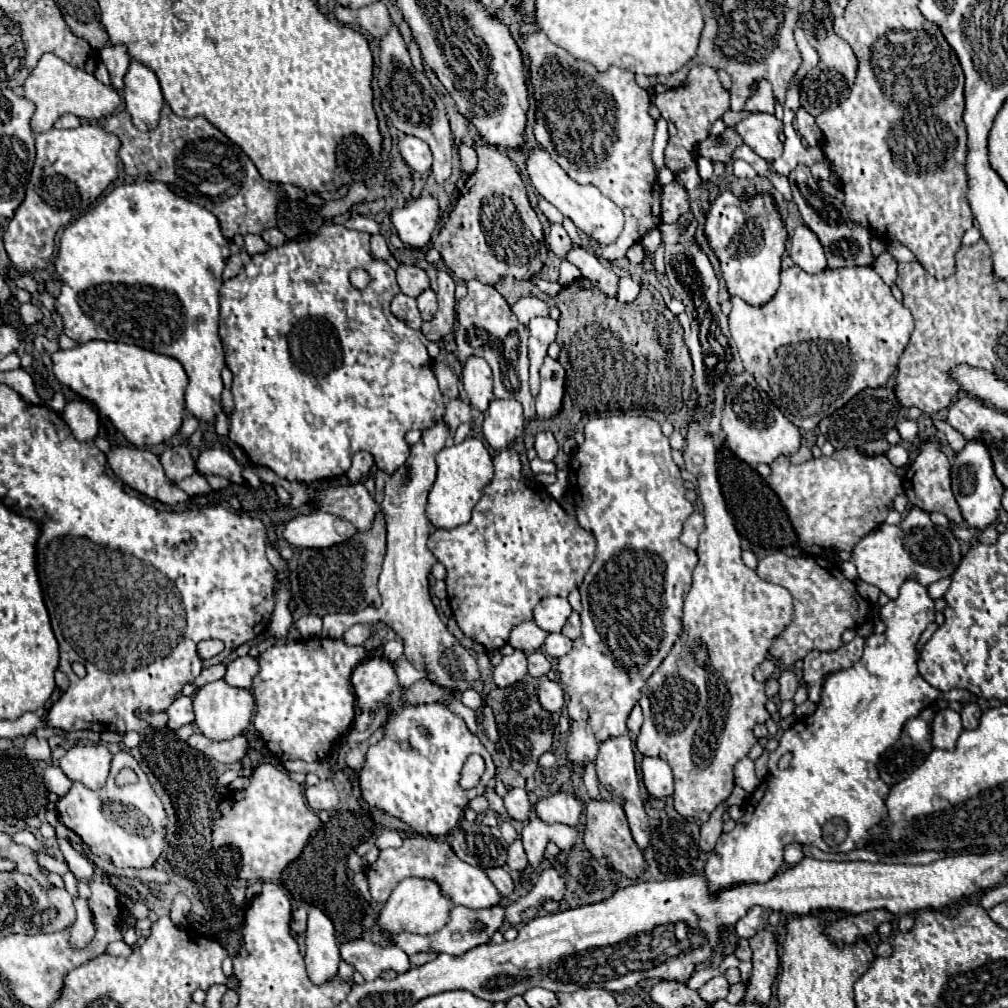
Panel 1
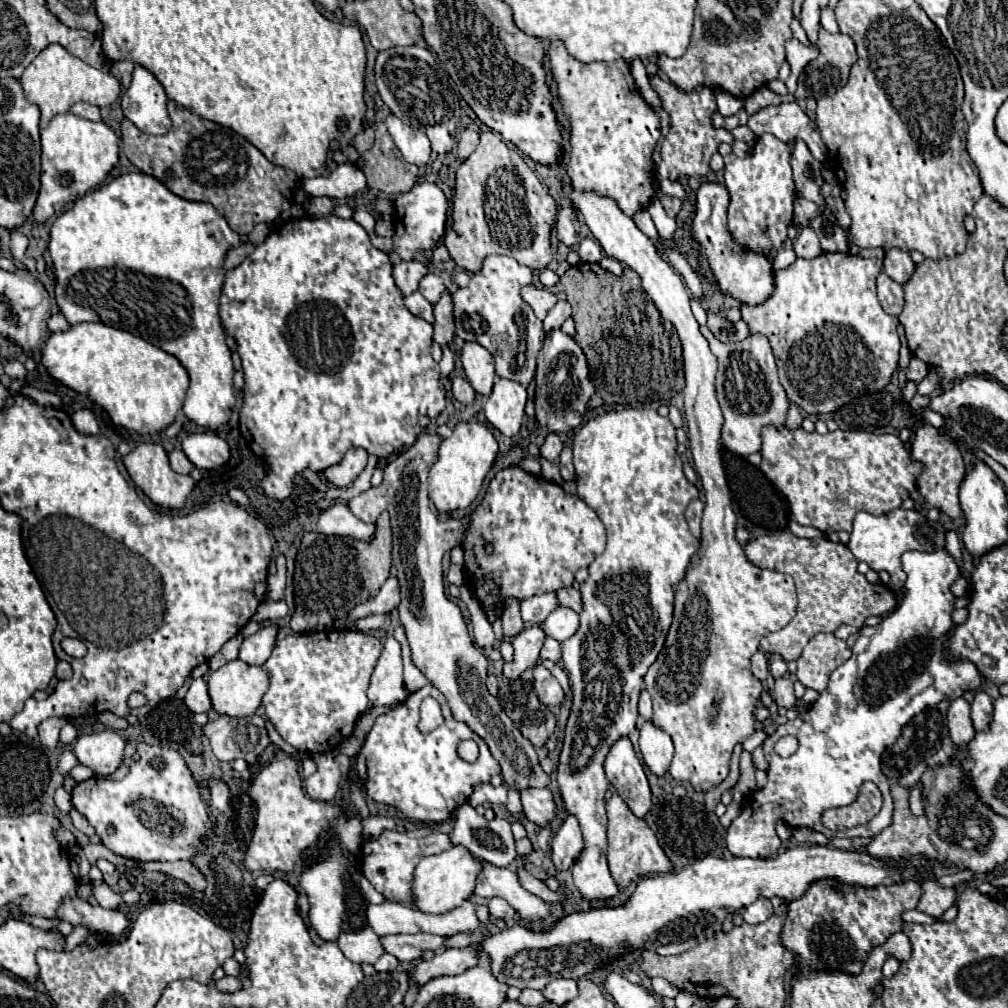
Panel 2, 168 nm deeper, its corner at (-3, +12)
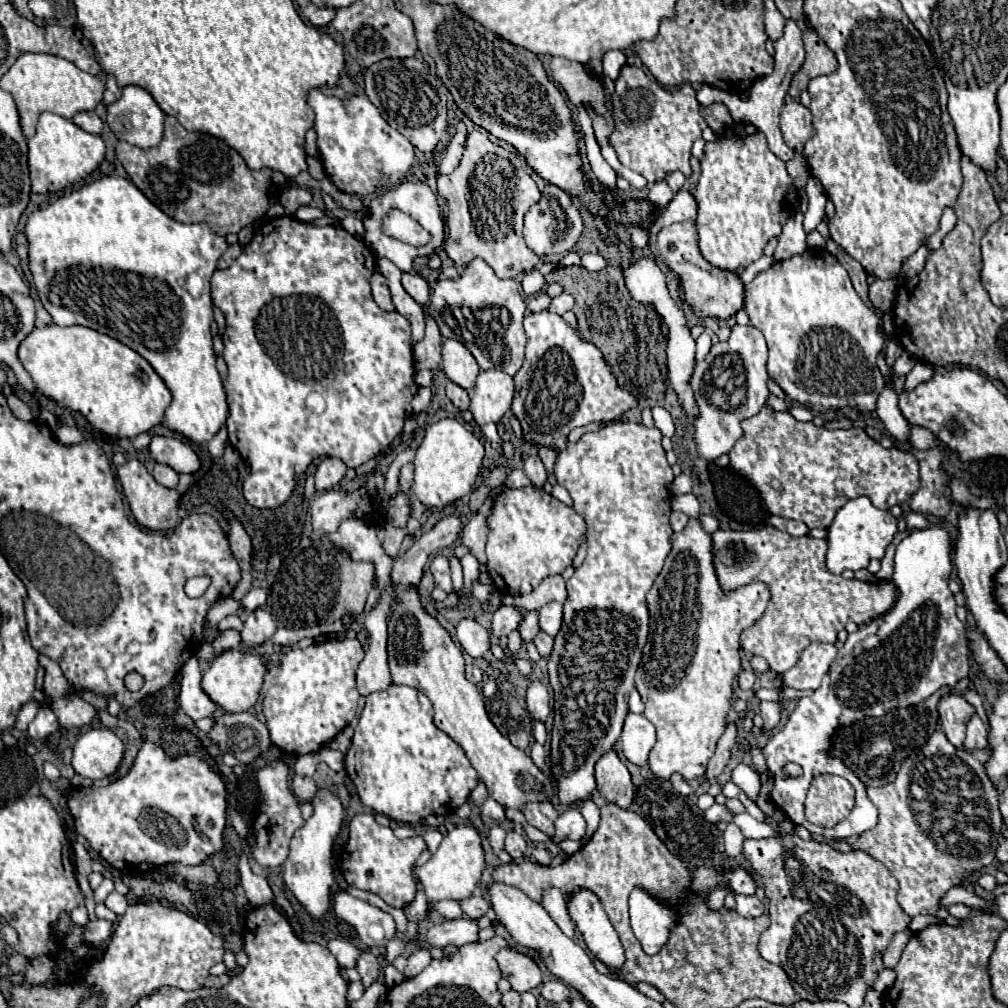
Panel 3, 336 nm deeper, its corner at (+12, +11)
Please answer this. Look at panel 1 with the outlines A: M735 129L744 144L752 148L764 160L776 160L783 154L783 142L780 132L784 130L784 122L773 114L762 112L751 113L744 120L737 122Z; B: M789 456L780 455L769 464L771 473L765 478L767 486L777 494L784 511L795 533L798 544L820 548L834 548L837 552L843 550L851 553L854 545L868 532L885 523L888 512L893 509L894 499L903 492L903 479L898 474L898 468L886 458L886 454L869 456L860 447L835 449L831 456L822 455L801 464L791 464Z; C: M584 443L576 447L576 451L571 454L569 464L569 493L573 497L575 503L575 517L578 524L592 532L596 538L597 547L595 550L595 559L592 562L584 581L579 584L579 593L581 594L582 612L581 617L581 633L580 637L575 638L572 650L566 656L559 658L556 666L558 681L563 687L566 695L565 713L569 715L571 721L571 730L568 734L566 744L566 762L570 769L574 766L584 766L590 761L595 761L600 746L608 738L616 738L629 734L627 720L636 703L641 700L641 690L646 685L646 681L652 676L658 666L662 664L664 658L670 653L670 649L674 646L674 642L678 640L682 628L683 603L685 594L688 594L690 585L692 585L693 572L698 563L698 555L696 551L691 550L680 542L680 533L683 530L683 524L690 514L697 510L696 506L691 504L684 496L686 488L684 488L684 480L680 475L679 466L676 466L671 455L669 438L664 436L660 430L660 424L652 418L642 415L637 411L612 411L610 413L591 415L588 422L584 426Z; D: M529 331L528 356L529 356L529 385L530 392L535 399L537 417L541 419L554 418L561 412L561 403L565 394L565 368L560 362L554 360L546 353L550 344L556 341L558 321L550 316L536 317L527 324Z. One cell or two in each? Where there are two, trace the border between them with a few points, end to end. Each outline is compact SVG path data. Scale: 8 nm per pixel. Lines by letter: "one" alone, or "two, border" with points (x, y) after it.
A: one
B: one
C: one
D: two, border (546, 354), (538, 370), (540, 386), (535, 398)

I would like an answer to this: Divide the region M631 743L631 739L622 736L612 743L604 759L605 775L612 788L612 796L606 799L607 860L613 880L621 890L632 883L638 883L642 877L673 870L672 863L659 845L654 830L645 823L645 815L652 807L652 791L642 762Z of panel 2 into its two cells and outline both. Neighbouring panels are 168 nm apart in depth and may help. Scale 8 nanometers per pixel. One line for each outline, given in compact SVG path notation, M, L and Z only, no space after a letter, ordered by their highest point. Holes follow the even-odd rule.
M622 736L619 740L612 743L608 754L604 759L604 771L609 780L612 790L617 791L619 796L623 797L629 810L637 818L645 819L645 815L651 811L652 791L646 773L643 770L642 762L639 760L634 750L632 740L627 736Z
M612 790L612 796L606 799L606 814L608 816L607 828L607 860L609 870L619 889L636 884L640 878L650 874L662 874L673 870L672 863L665 851L659 845L654 830L649 828L645 819L637 818L623 797Z

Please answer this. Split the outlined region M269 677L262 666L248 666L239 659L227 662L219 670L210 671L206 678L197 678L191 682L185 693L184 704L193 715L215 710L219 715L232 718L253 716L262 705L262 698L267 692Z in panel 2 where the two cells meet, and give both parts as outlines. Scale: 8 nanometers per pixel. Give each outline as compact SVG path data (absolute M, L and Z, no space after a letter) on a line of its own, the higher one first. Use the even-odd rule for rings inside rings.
M239 659L227 662L219 670L210 671L206 676L212 709L219 715L232 718L253 716L262 705L262 698L267 692L269 677L262 666L248 666Z
M197 678L197 680L194 679L193 682L191 682L189 690L185 693L184 704L193 712L193 715L200 712L207 713L209 710L212 710L205 678Z

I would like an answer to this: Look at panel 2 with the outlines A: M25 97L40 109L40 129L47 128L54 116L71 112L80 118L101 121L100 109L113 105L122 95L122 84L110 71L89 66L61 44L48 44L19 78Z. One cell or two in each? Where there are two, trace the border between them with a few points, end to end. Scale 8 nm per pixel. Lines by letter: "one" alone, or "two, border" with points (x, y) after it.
A: two, border (100, 108), (93, 103), (79, 100), (69, 109), (70, 111)

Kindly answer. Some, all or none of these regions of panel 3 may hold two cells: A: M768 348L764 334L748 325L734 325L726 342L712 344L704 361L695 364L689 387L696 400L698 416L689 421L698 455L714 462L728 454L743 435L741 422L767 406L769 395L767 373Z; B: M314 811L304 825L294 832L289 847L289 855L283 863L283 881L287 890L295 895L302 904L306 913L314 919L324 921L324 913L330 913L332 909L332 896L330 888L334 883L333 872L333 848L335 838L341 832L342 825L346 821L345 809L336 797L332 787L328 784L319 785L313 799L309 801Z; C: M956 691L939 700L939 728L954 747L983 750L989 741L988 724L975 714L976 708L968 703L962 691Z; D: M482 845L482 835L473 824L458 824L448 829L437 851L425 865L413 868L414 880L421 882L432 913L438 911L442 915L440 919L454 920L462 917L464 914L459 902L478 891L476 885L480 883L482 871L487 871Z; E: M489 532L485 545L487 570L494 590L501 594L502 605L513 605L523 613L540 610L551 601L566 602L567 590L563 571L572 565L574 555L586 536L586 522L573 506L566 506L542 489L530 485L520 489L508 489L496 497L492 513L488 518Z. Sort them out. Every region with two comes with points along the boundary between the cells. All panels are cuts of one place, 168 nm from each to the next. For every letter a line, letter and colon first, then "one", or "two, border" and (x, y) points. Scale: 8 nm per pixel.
A: one
B: one
C: two, border (974, 713), (966, 723), (964, 747)
D: two, border (459, 901), (443, 898), (430, 902)
E: two, border (561, 574), (546, 576), (528, 593), (501, 594)

